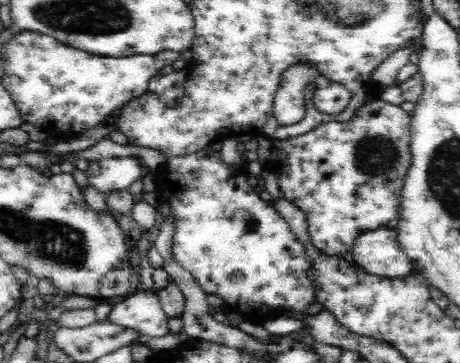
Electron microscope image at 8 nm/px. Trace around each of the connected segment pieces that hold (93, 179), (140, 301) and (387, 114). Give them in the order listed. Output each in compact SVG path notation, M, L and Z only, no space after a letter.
M136 157L109 158L97 162L90 162L88 183L93 184L104 197L110 191L121 191L141 179L146 172L142 172L140 162Z
M138 290L137 293L122 300L120 304L113 305L103 322L134 328L142 335L158 338L169 332L166 324L168 319L162 311L158 296L152 290Z
M380 98L358 107L346 122L325 122L317 124L316 127L312 127L310 131L304 134L285 138L283 141L271 139L271 154L268 164L274 164L276 168L283 168L271 171L275 174L278 190L281 192L282 197L304 212L310 245L314 249L318 249L321 254L334 259L349 258L349 256L353 256L354 244L361 234L376 231L380 228L387 228L390 220L399 217L399 209L402 206L402 184L404 184L404 178L406 178L406 174L410 170L412 160L410 150L410 120L411 113L404 111L400 106L396 106L395 104L388 104L388 102L384 102Z

